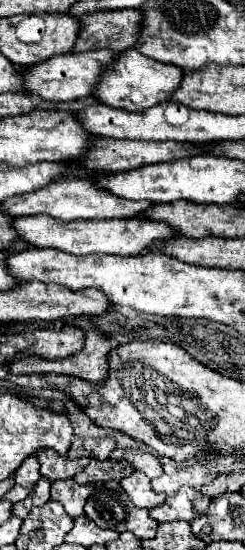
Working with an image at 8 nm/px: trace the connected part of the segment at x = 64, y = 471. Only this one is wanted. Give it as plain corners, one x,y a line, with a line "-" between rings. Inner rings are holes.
42,448
36,452
38,460
40,460
40,474
54,480
64,480
64,478
72,478
78,470
82,470
90,458
76,458
70,460
66,456
56,454
50,448

